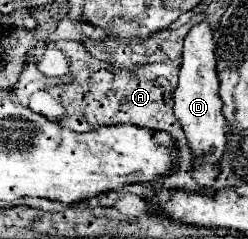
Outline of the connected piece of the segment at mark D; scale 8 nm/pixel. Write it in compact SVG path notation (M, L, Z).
M207 23L195 25L187 37L185 37L185 47L183 47L183 61L179 69L179 85L173 93L175 99L175 117L179 119L187 145L193 153L193 179L201 189L211 189L217 175L219 175L219 163L225 151L227 143L227 125L225 117L221 113L223 101L217 95L219 89L219 79L215 71L215 41L211 27Z

